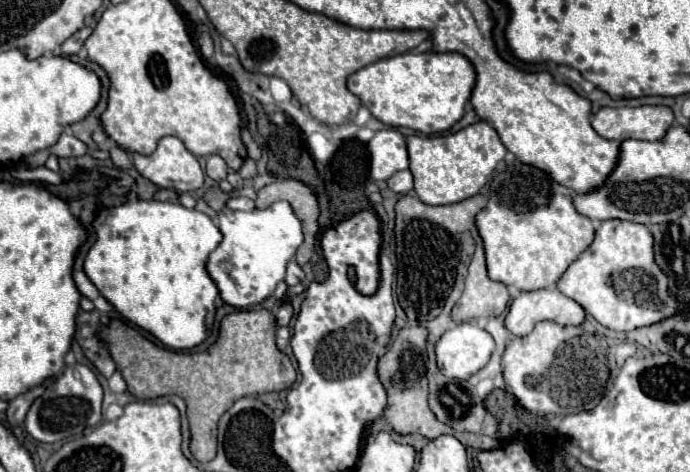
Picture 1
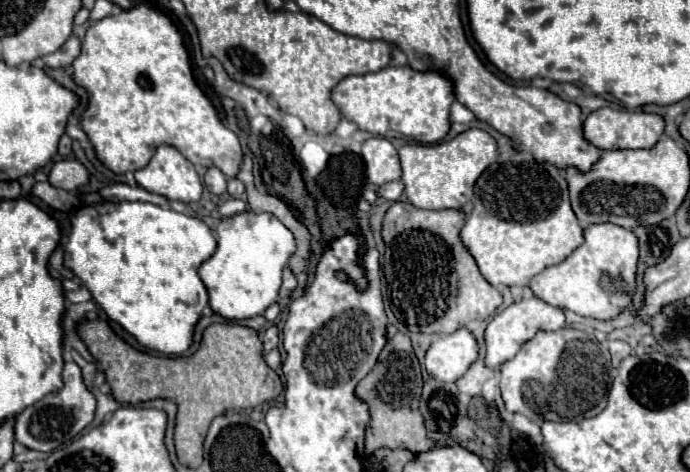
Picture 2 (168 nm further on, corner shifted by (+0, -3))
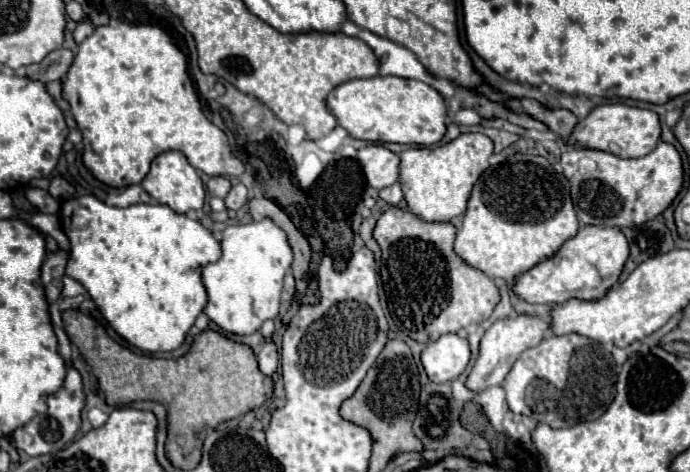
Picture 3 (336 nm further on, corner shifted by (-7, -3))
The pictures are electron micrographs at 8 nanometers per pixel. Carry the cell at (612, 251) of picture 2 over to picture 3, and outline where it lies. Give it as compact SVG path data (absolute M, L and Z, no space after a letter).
M586 226L550 258L538 262L524 274L514 278L514 294L530 304L562 304L570 298L594 300L602 298L616 282L628 260L628 242L618 228Z

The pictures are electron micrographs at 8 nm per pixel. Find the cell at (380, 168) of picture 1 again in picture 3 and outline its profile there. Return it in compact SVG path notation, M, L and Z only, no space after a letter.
M372 144L358 150L360 162L368 186L380 190L398 182L398 156L380 144Z

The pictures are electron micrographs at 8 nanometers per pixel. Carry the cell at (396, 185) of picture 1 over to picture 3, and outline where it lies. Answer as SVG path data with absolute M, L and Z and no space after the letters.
M396 182L396 184L388 186L388 188L382 188L382 190L380 190L380 198L382 198L384 202L388 202L390 206L396 206L396 204L398 204L398 202L404 198L400 184Z

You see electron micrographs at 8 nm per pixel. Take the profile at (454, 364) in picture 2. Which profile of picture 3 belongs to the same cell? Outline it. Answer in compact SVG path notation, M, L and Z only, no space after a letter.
M444 334L422 350L420 360L430 382L450 382L458 378L470 362L468 340L458 334Z

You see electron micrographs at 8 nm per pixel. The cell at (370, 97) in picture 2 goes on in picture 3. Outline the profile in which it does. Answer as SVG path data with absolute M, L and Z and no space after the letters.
M400 76L350 80L336 86L328 94L326 106L334 114L336 122L356 140L432 146L446 132L444 98L432 86L420 80Z

